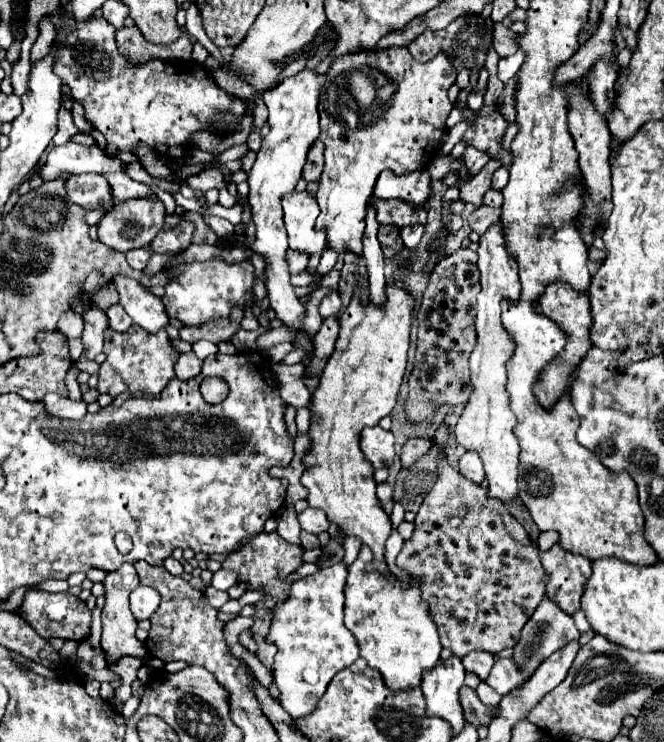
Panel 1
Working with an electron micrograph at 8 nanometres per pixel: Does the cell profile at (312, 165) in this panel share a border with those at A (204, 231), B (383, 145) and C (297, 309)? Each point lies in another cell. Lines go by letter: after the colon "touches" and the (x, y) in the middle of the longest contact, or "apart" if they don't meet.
A: apart
B: touches (323, 158)
C: touches (307, 156)

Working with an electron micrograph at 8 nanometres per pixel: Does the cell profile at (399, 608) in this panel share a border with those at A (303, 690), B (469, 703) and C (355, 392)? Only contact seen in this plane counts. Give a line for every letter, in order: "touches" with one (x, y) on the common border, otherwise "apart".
A: touches (344, 615)
B: apart
C: touches (372, 560)

